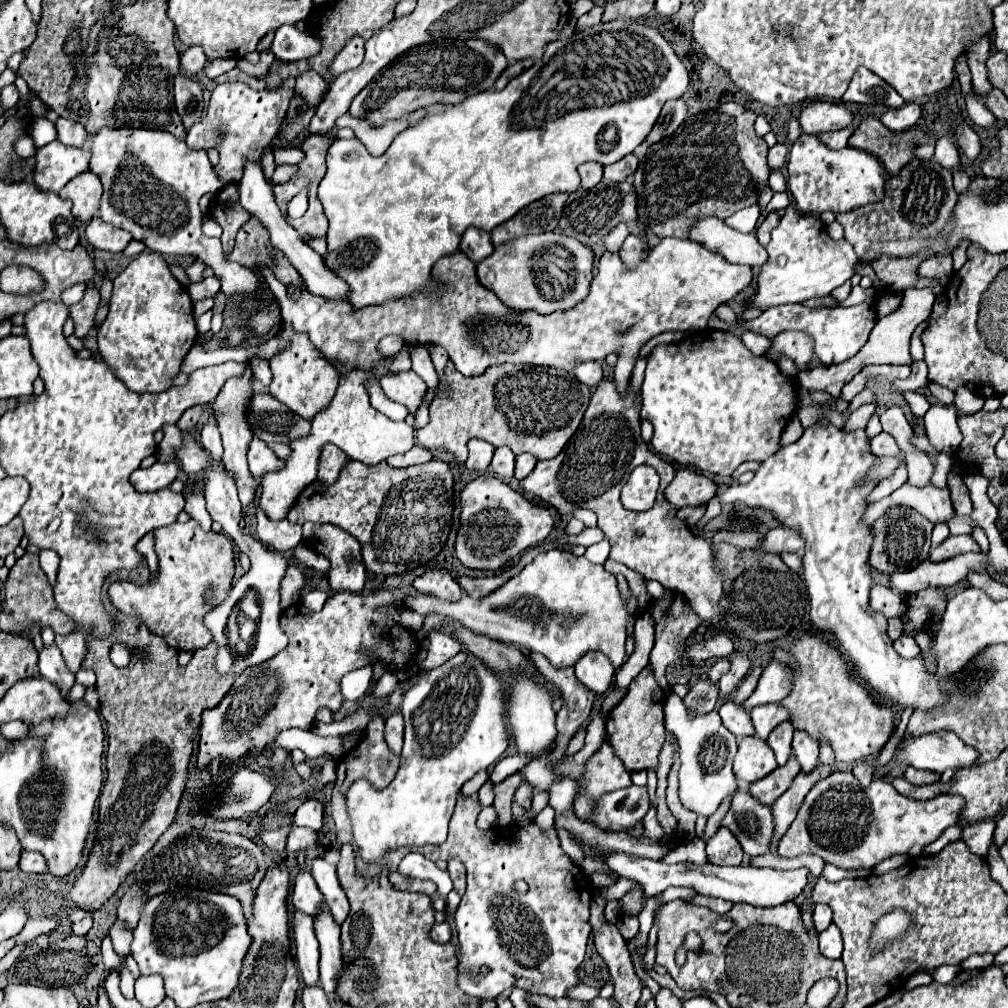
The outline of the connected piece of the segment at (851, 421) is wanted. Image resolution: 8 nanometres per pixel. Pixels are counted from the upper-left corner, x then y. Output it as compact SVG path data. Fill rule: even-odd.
M861 406L859 410L855 410L855 412L847 418L845 430L851 432L853 428L857 430L857 428L865 428L865 426L867 426L867 406Z

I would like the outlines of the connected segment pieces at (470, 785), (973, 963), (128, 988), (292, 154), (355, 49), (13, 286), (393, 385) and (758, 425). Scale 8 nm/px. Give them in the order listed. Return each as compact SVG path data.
M481 770L481 772L477 772L477 776L473 776L471 780L467 780L465 784L463 784L463 788L461 788L461 792L463 792L463 796L471 796L471 794L475 794L483 784L485 784L485 780L489 778L489 774L487 774L487 770Z
M990 953L983 955L972 955L963 961L960 965L963 970L980 970L985 969L993 963L995 956Z
M119 968L119 976L121 976L121 994L125 998L133 998L133 984L135 984L135 978L133 974L129 972L129 968Z
M273 148L275 166L283 164L299 164L303 160L303 152L299 148Z
M353 36L351 40L347 40L347 44L341 48L341 52L335 56L329 70L333 74L353 70L363 62L363 56L365 56L365 40L359 38L359 36Z
M9 266L5 272L1 272L1 288L5 292L37 292L41 290L41 276L33 272L31 268L21 266Z
M413 370L399 372L399 374L387 374L379 382L389 400L403 404L413 414L417 412L427 392L427 384Z
M705 328L677 344L659 344L653 348L647 358L641 396L641 420L653 424L651 446L657 454L701 472L731 476L741 462L763 462L781 448L781 434L793 412L797 412L799 384L787 378L771 358L751 354L737 336Z

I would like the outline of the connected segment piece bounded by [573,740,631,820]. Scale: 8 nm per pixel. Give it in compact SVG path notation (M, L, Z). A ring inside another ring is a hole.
M603 740L601 748L585 762L585 772L577 784L579 794L573 800L575 816L587 820L593 804L601 798L601 794L631 786L631 778L623 766L623 760L617 758L609 742Z

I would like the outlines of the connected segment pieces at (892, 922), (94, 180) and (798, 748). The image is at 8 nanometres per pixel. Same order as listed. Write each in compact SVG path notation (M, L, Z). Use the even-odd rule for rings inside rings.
M893 910L889 914L885 914L873 930L873 938L871 938L871 946L875 950L879 950L883 944L887 944L889 940L895 940L899 936L905 934L905 930L911 926L911 916L901 910Z
M83 172L81 176L75 176L69 184L65 184L65 188L59 192L61 198L67 198L73 202L71 214L75 220L79 222L89 222L97 208L99 208L99 198L103 194L103 186L99 176L95 176L93 172Z
M797 732L793 736L793 754L797 762L801 764L801 772L809 774L817 766L817 756L819 756L819 744L815 740L809 740L805 732Z

